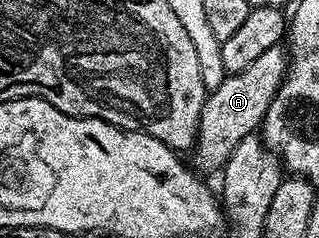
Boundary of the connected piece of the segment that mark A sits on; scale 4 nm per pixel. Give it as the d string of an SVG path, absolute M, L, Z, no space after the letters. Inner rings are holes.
M282 45L274 46L253 60L242 72L226 75L221 85L208 93L202 108L199 135L195 145L198 164L196 167L200 171L222 169L229 156L236 150L237 144L258 131L273 96L283 83L288 61L286 49Z

